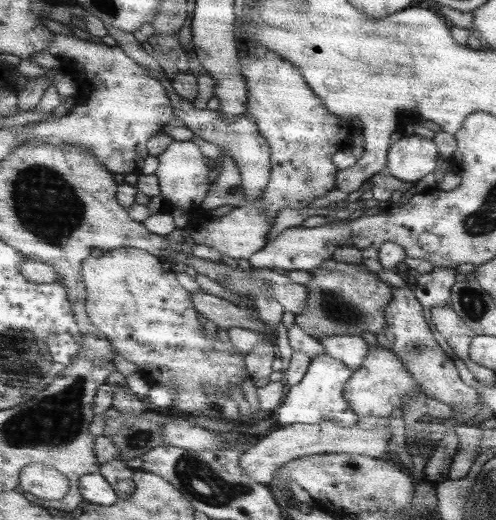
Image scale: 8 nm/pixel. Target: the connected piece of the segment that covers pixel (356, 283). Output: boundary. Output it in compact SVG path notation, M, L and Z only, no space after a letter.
M329 260L319 270L315 270L309 290L309 312L299 314L297 324L317 340L325 336L361 336L363 332L381 336L381 332L387 328L385 308L393 300L393 288L383 284L373 274L361 272L357 266Z

